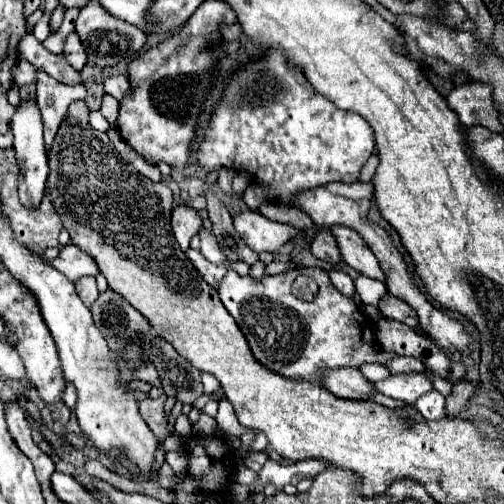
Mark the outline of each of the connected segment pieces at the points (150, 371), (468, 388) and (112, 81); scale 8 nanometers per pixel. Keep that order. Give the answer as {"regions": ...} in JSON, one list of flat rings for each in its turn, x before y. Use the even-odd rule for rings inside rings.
{"regions":[[[144,364,144,366,140,366,138,368,138,372,136,372,136,378,138,380,144,380,144,382,148,382,148,384,156,384,158,386,158,374,156,374,156,370,152,368,152,364]],[[460,380,458,384,454,384,450,396,446,396,446,418,458,418,460,412,466,408,468,398,472,396,472,382,468,380]],[[112,74,112,76,108,76,106,80,104,80,104,88,106,88,106,92,108,94,112,94,116,100,120,100,126,92,128,92,128,80,126,80,126,76,120,76,120,74]]]}

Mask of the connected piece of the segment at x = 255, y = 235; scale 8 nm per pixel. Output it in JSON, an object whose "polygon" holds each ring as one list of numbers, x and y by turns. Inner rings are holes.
{"polygon":[[254,210,238,214,234,218,234,228,238,230,240,238,256,252,274,252,296,234,296,228,292,228,290,224,268,220]]}

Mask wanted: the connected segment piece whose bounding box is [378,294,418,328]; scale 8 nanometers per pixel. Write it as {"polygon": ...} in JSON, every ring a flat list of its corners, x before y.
{"polygon":[[384,294,380,298,380,304,378,306,380,306,382,316,386,316,386,318,404,322,410,328,416,328,418,326,418,316,416,316,416,312,406,302,402,302,402,300,398,300,398,298,390,296,390,294]]}

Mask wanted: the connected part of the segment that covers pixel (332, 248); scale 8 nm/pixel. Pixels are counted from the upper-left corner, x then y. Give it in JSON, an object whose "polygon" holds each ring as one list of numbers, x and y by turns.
{"polygon":[[324,228,316,230,316,236,310,244,310,250,318,260,326,260,330,264,338,264,342,260,334,236,330,234,330,230,324,230]]}

